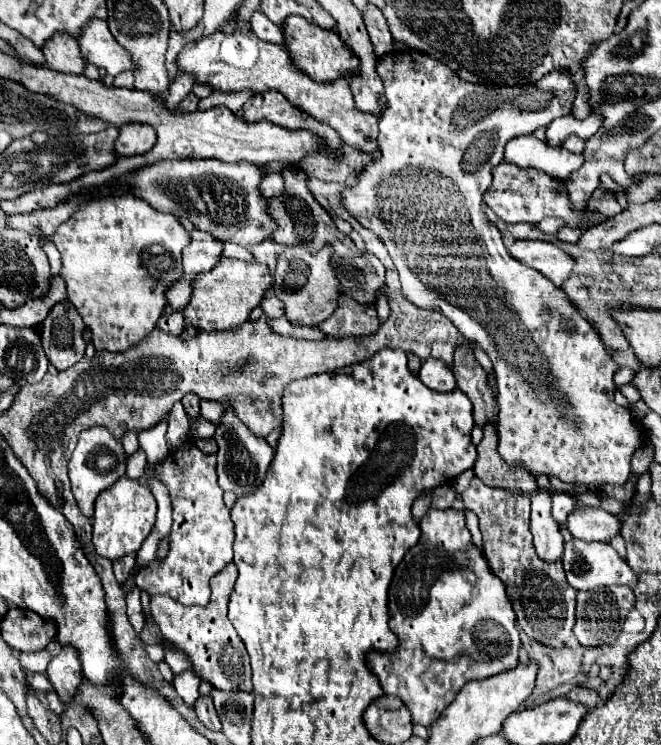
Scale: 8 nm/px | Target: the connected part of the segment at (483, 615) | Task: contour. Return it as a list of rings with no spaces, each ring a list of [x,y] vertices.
[[[453,508],[429,510],[419,526],[421,540],[405,554],[389,586],[389,626],[399,636],[399,648],[391,656],[369,654],[367,664],[379,676],[383,692],[401,698],[409,708],[413,722],[429,728],[453,702],[465,682],[489,678],[515,668],[521,640],[505,586],[497,576],[493,576],[493,572],[489,572],[487,560],[471,540],[465,516]]]

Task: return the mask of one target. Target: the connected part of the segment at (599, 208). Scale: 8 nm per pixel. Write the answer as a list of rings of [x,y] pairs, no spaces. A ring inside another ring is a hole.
[[[597,188],[597,192],[593,192],[593,196],[589,198],[589,202],[597,202],[597,206],[589,204],[591,214],[593,214],[593,212],[599,212],[599,214],[603,214],[603,216],[607,216],[607,218],[611,218],[611,216],[615,216],[617,212],[623,210],[621,202],[619,202],[617,198],[613,198],[611,194],[605,194],[603,188]]]

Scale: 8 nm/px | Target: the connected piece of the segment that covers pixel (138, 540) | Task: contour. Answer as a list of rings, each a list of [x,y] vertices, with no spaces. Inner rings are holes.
[[[121,478],[111,488],[103,490],[95,502],[93,514],[93,546],[95,552],[111,562],[121,560],[127,554],[137,554],[141,550],[143,540],[149,536],[155,524],[157,502],[149,488],[141,488],[137,480]]]

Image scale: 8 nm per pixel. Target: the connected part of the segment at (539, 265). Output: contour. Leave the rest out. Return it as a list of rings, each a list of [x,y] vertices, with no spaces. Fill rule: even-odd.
[[[517,240],[509,248],[509,254],[513,254],[523,264],[539,270],[555,286],[563,286],[575,266],[575,260],[569,254],[547,240]]]

